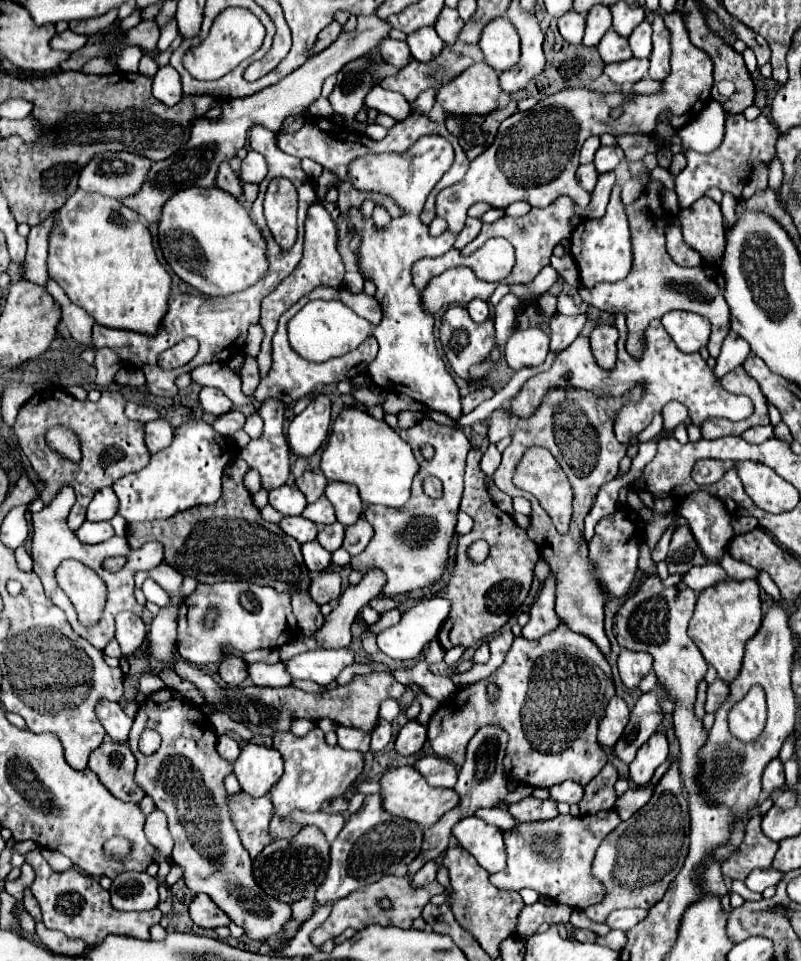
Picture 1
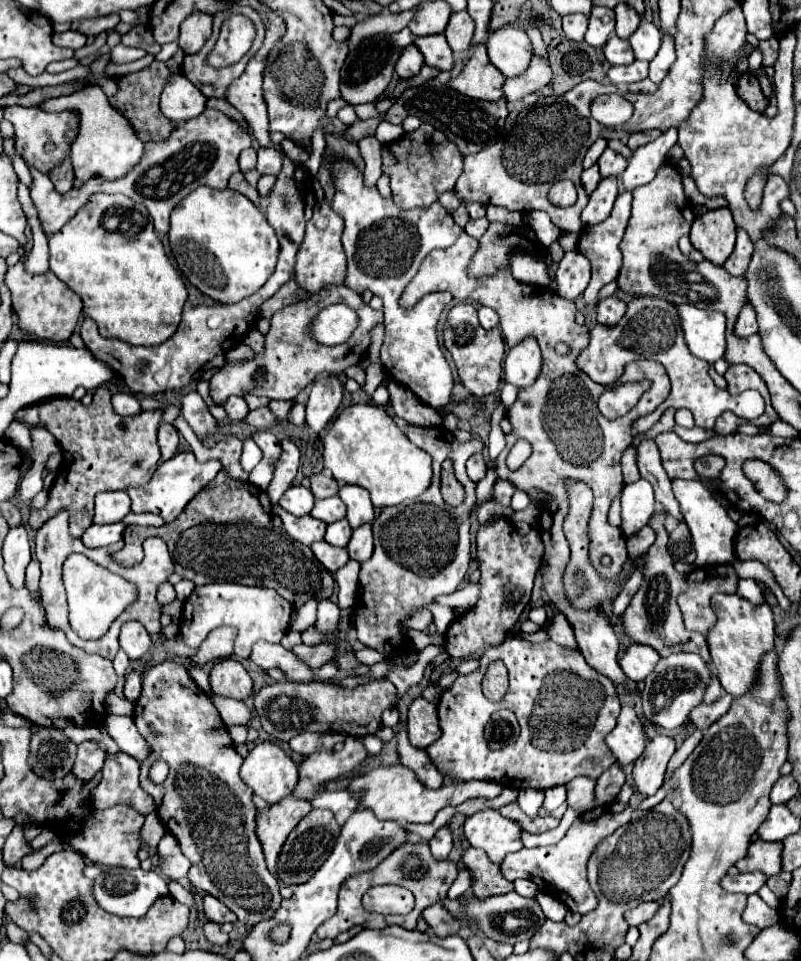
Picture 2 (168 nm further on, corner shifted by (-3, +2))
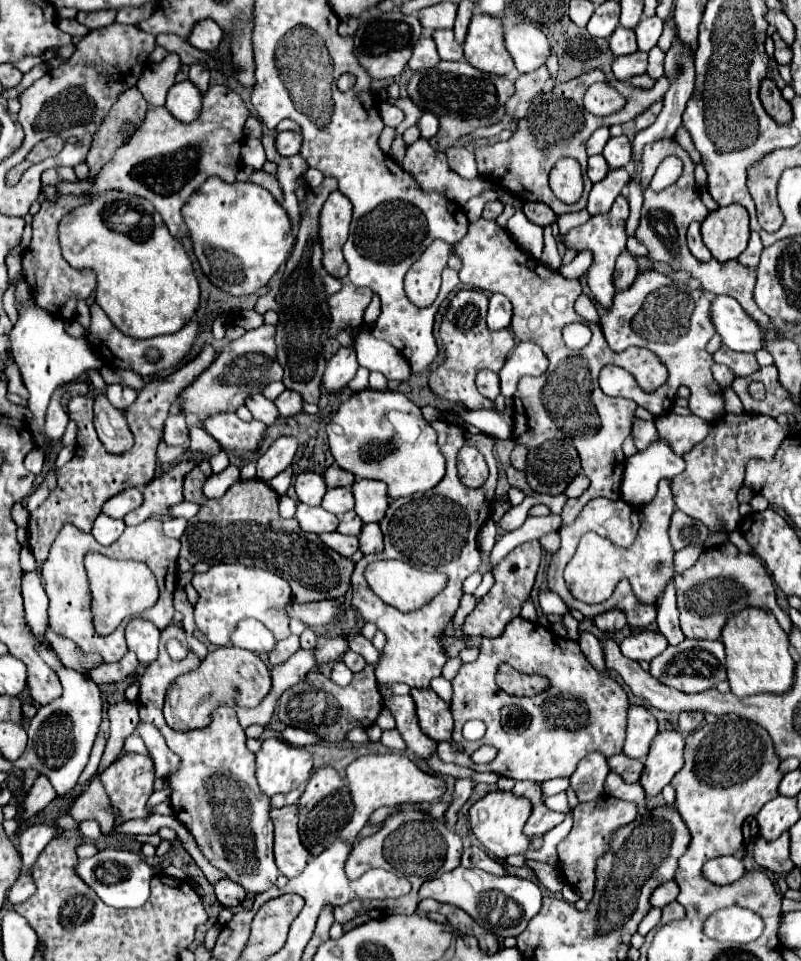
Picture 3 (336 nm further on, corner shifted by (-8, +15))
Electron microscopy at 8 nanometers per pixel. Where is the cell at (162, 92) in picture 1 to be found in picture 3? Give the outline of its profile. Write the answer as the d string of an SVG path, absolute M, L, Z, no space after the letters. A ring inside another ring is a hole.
M189 79L175 83L167 93L165 107L173 113L179 121L193 121L201 113L203 105L203 91Z

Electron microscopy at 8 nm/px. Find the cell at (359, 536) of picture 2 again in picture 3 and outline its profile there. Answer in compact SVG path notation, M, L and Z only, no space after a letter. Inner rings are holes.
M367 523L363 525L359 533L359 549L363 553L379 553L383 551L383 535L377 523Z

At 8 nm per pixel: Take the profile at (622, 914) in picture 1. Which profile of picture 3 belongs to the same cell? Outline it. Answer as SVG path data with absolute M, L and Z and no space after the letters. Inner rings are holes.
M669 881L665 885L659 885L655 891L653 891L653 897L651 897L651 907L663 907L671 901L675 901L675 897L679 895L679 887L675 881Z

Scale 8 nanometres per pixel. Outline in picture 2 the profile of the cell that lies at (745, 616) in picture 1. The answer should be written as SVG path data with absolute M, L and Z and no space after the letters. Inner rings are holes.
M714 594L712 608L718 616L716 626L708 632L712 664L716 668L716 676L722 688L732 698L740 698L746 692L750 692L750 688L756 684L762 656L776 648L776 630L774 630L772 610L768 604L756 606L748 602L746 598L740 598L738 594Z

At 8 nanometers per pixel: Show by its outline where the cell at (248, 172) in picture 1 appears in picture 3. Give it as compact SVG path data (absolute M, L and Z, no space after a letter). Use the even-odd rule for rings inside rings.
M283 131L275 139L275 147L277 147L277 153L281 153L285 157L295 155L301 149L301 135L293 133L293 131Z

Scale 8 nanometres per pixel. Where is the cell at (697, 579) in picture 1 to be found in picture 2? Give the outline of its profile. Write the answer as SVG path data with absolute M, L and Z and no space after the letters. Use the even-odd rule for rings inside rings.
M740 579L737 586L737 594L756 605L766 600L765 593L760 584L753 579Z

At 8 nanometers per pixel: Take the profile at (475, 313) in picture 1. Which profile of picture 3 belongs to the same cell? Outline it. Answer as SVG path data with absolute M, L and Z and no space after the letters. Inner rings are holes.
M497 293L489 297L489 315L487 315L487 325L491 331L507 329L511 323L511 303L505 295Z

